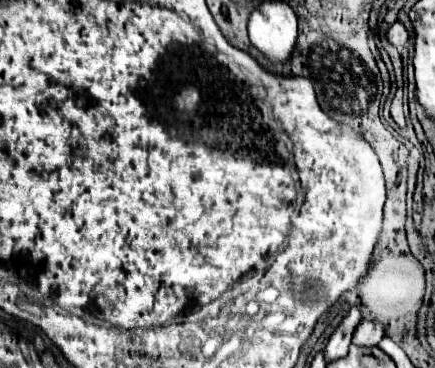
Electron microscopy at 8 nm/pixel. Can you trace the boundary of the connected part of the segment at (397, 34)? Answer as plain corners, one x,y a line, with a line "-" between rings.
395,22
395,24
389,28
389,32
387,32
387,38
389,38
389,40
391,40
391,44
393,44
393,46
397,46
397,48
405,46
405,44
407,44
407,40
409,40
409,36
411,36
409,28
407,28
407,26
403,26
401,22

